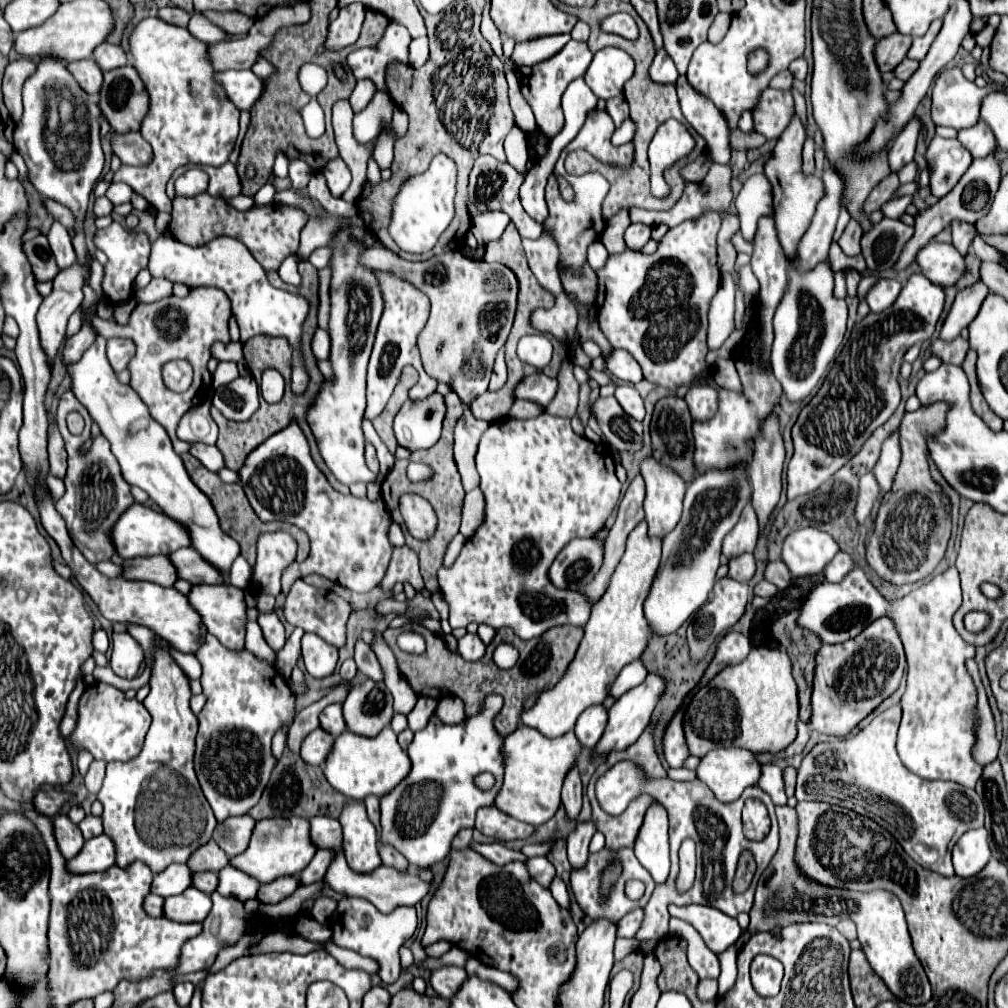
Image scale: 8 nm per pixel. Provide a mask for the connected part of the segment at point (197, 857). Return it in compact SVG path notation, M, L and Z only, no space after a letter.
M209 841L201 849L197 849L197 853L193 853L187 865L193 871L215 871L217 873L229 865L229 857L215 841Z

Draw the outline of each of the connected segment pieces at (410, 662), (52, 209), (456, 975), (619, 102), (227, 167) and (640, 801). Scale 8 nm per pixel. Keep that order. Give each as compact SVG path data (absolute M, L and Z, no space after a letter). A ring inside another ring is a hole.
M409 623L409 627L413 631L419 631L425 637L427 651L423 655L411 655L411 653L405 653L397 647L395 639L403 631L403 627L401 629L387 629L383 635L385 635L385 641L389 643L389 647L393 649L395 657L397 657L397 663L399 663L399 669L401 669L403 677L409 681L409 685L413 687L413 691L419 693L419 695L429 695L429 697L439 697L439 693L445 695L449 691L449 693L463 699L467 717L477 713L479 703L481 703L481 689L491 689L493 693L503 695L505 705L503 705L503 709L501 709L501 713L497 715L497 721L495 721L497 731L503 737L507 737L507 733L513 733L519 727L523 709L531 707L541 691L551 689L561 681L561 677L565 675L569 663L573 661L573 657L577 653L577 647L581 643L581 637L583 637L583 629L577 629L573 625L563 625L563 627L557 627L557 629L549 629L549 633L543 633L541 637L535 637L531 641L521 641L511 629L499 629L497 637L487 647L485 659L481 659L477 663L467 663L467 661L463 661L461 655L451 653L445 647L443 639L437 633L429 631L423 623ZM499 643L513 643L519 649L519 663L513 665L511 669L499 669L493 661L493 651Z
M45 199L45 205L47 205L49 213L51 213L57 221L61 221L69 231L75 229L75 225L77 225L77 217L73 215L73 211L71 211L69 207L65 207L65 205L61 205L61 203L55 203L53 199Z
M443 967L431 973L431 987L441 995L441 997L455 997L457 989L463 987L467 981L467 971L463 967Z
M619 95L615 99L609 99L607 101L607 111L611 113L611 117L613 117L613 121L615 121L617 127L629 117L629 107L625 105L625 97L623 95Z
M225 163L221 167L207 167L203 169L209 173L209 195L211 197L237 197L241 195L241 179L237 175L237 169L233 163Z
M591 779L587 795L589 795L591 807L593 807L593 823L595 823L597 831L601 831L605 835L607 849L613 853L617 853L623 847L633 849L639 829L643 825L643 817L645 817L647 809L655 803L655 799L649 795L641 795L629 803L625 813L621 813L619 817L611 817L607 813L599 813L599 805L597 805L597 799L593 793L593 783L595 783L595 779Z

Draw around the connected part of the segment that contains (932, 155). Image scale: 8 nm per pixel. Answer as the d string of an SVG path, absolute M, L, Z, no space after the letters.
M935 137L927 147L927 161L931 167L931 191L945 197L973 163L971 153L957 139Z

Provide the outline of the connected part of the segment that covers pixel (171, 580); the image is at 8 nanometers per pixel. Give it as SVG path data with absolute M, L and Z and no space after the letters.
M135 557L133 561L125 561L125 579L133 581L151 581L161 587L173 587L177 577L177 569L169 557Z

